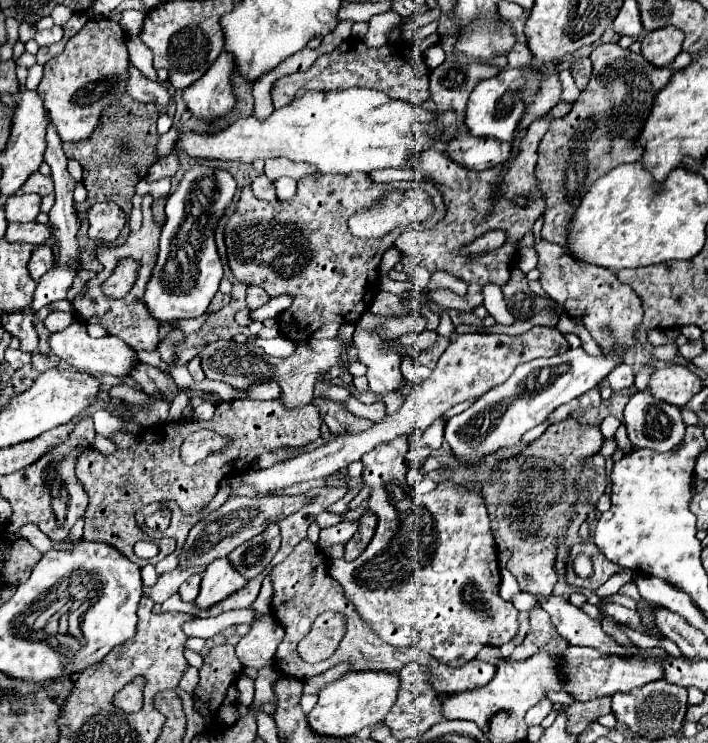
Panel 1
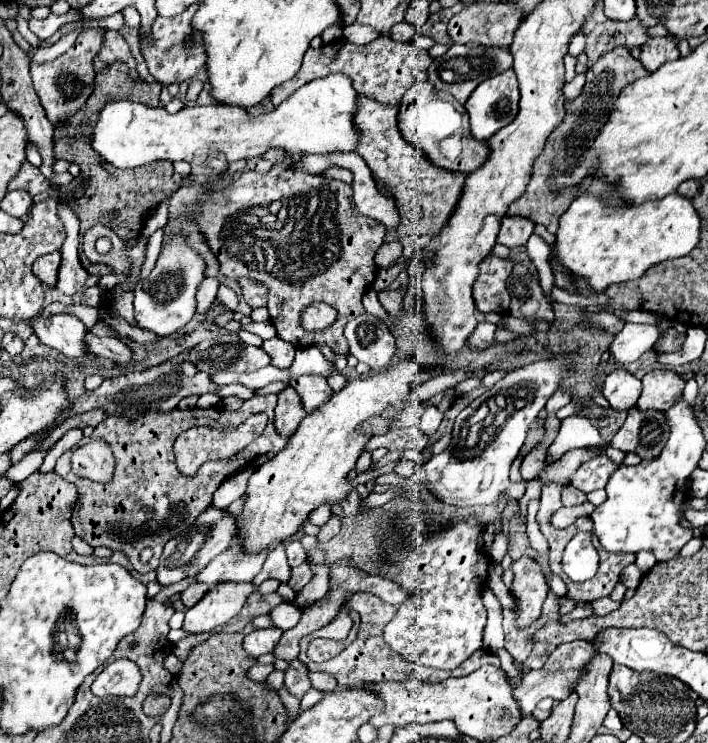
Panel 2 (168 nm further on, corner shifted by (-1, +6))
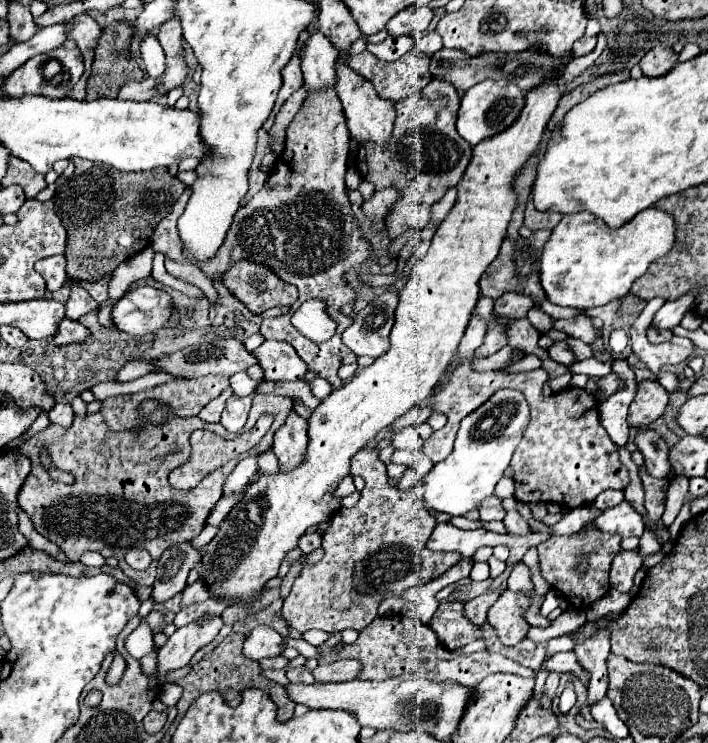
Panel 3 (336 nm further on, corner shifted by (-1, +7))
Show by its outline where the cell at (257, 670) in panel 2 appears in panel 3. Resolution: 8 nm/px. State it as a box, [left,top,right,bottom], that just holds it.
[259,656,289,670]

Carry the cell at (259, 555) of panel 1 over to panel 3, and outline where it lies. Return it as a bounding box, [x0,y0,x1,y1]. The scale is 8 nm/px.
[181,578,209,606]

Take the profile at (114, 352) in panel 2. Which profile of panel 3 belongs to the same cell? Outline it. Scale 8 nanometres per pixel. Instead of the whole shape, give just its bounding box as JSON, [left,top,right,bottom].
[53,318,89,346]

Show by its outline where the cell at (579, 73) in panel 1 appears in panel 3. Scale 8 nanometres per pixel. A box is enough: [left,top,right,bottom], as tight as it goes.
[573,36,597,58]

